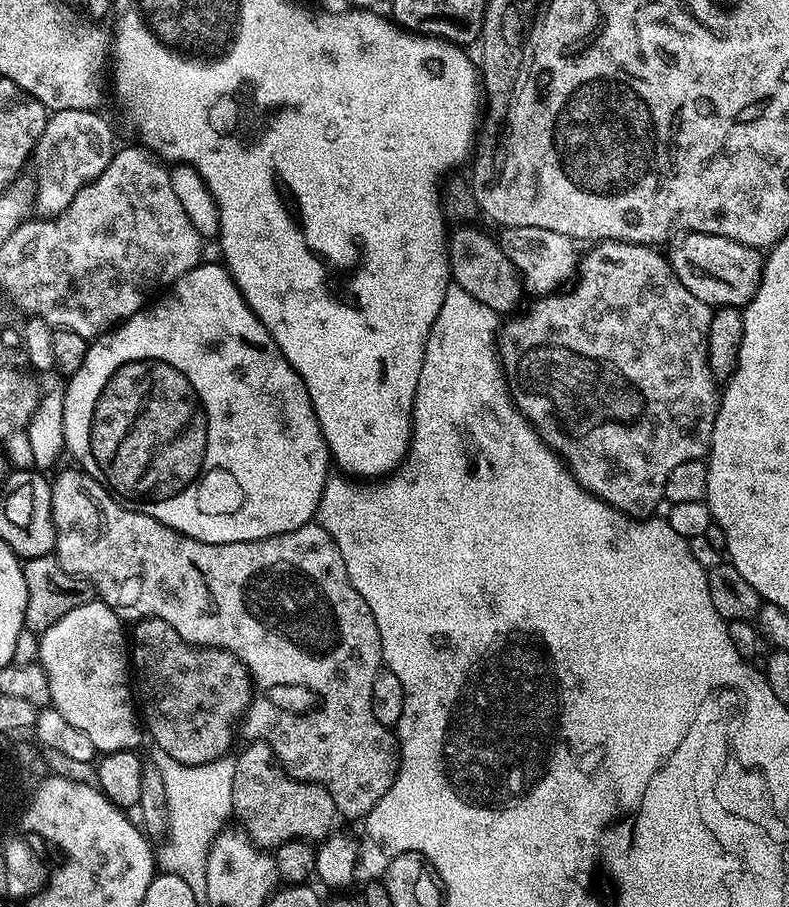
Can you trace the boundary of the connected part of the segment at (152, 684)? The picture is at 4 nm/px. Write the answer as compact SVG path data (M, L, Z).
M142 620L133 628L136 629L130 632L130 668L138 685L142 724L147 735L148 732L152 735L157 749L183 764L205 764L225 755L232 744L232 726L235 722L237 725L238 719L253 703L254 685L247 666L223 648L201 648L187 644L174 626L161 620Z

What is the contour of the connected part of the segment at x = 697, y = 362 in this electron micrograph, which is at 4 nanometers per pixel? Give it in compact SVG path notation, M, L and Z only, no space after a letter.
M606 240L589 248L592 249L588 253L583 253L578 265L578 279L571 287L559 294L541 295L535 299L538 301L529 312L521 311L515 318L508 320L509 324L507 321L503 325L498 336L498 355L504 375L508 378L508 391L512 393L517 408L524 413L529 423L534 425L549 447L563 456L573 477L592 495L607 500L627 516L636 518L653 511L652 492L656 492L660 484L666 486L666 477L670 475L670 470L674 470L674 466L687 460L707 457L712 446L714 422L720 409L721 398L718 381L708 365L708 331L713 309L706 302L694 298L694 294L690 294L690 290L682 286L669 257L665 253L663 256L655 247L647 244L627 244L621 240Z

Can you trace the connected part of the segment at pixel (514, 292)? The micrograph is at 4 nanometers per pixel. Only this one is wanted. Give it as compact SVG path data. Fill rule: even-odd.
M464 226L455 229L454 236L451 235L449 239L451 279L472 297L477 298L478 302L494 310L497 315L511 315L521 307L520 299L526 295L525 282L500 248L499 241L494 236L490 237L474 228L476 227Z

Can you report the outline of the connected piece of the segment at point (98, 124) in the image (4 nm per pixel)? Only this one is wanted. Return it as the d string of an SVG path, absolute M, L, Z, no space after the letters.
M62 110L49 115L46 130L42 130L42 138L38 138L36 151L30 157L31 167L36 167L34 212L37 217L59 216L70 206L78 192L92 180L96 180L98 174L102 174L102 170L106 170L106 166L112 161L114 155L112 128L98 113L99 111L96 110Z

